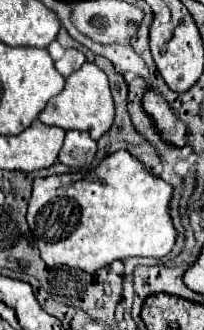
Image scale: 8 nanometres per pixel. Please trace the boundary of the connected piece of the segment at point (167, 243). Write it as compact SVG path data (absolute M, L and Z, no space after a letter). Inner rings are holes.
M126 150L112 154L110 158L102 160L94 170L90 172L72 172L72 174L60 174L60 176L48 176L48 178L36 178L34 180L34 188L32 188L32 198L28 204L28 226L30 232L34 236L36 246L40 248L40 256L48 266L70 266L70 268L80 268L86 270L90 274L94 274L98 268L114 262L114 260L124 260L130 256L152 256L152 258L162 258L166 256L176 240L176 230L172 226L170 214L168 214L168 202L172 196L172 186L160 178L156 178L154 174L150 174L150 170L146 170L142 166L142 162L138 162L136 158L130 158L130 154L126 154Z

